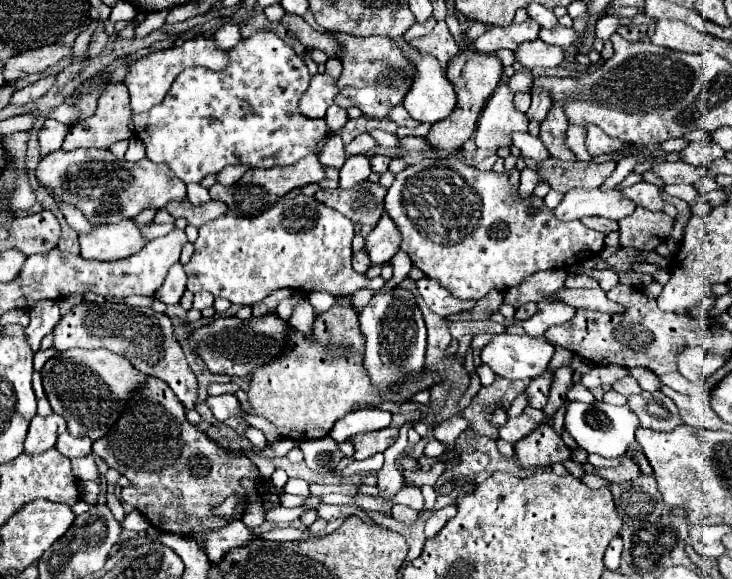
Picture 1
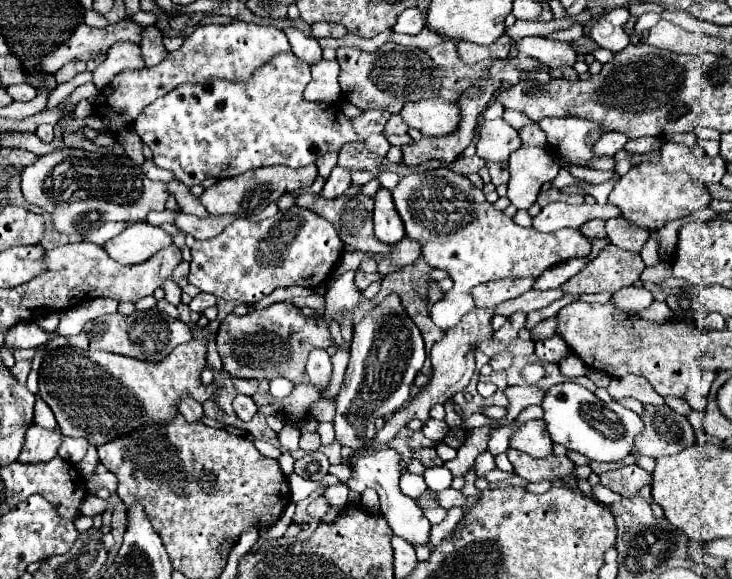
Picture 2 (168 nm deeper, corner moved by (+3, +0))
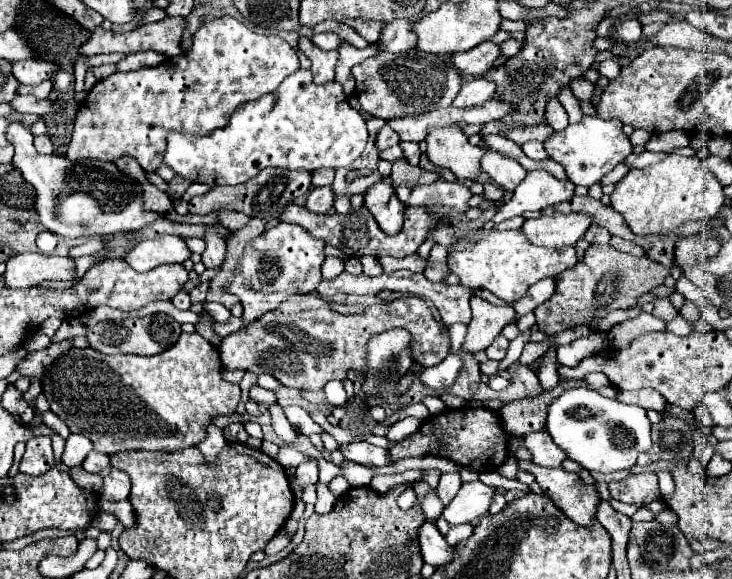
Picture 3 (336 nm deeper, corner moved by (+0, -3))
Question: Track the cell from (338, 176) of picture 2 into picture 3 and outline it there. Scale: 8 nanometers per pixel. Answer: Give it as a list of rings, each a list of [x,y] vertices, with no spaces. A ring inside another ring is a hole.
[[[316,187],[310,195],[308,195],[308,201],[306,201],[308,209],[310,211],[316,211],[316,213],[328,213],[334,205],[334,193],[332,193],[332,187]]]

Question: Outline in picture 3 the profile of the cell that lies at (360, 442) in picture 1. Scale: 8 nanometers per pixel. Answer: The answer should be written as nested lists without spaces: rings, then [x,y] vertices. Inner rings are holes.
[[[478,295],[470,299],[470,307],[472,321],[468,325],[468,333],[462,345],[462,351],[466,353],[486,351],[486,347],[492,345],[492,341],[502,333],[502,329],[516,319],[516,313],[510,305],[496,307]]]

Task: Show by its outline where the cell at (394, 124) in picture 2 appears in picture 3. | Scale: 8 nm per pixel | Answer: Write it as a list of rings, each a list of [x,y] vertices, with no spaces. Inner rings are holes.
[[[388,125],[380,129],[380,133],[378,133],[378,139],[376,139],[376,147],[378,147],[378,151],[382,151],[382,149],[388,149],[388,147],[392,147],[392,145],[398,145],[398,143],[400,143],[400,137],[398,137],[398,133],[396,133],[394,129],[390,129]]]

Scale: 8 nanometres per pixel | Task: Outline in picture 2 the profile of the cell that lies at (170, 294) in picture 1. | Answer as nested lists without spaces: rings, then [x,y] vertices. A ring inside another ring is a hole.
[[[167,278],[163,288],[165,288],[165,300],[179,306],[181,304],[181,288],[173,282],[173,278]]]

